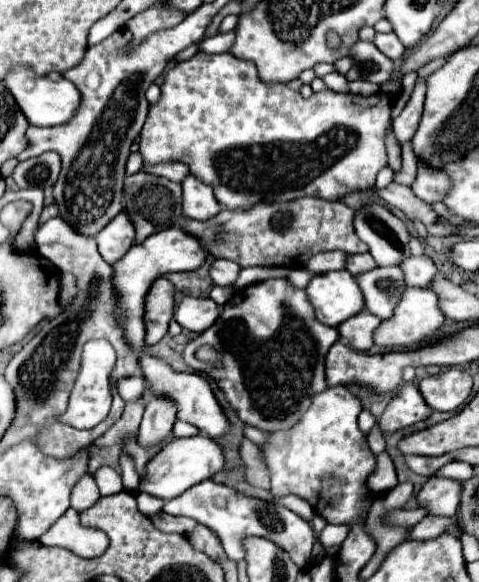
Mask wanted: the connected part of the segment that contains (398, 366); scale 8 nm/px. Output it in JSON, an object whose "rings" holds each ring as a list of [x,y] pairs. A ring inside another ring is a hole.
{"rings":[[[337,341],[331,351],[327,353],[327,387],[335,385],[365,385],[373,394],[383,394],[393,391],[401,383],[401,375],[405,367],[427,367],[433,365],[433,345],[419,349],[419,351],[393,351],[385,355],[367,355],[361,351],[351,349],[349,345]]]}

